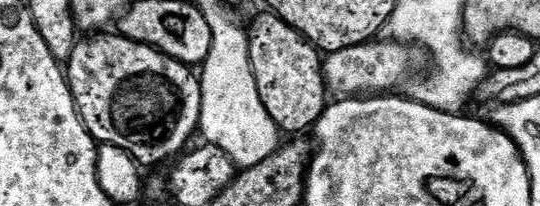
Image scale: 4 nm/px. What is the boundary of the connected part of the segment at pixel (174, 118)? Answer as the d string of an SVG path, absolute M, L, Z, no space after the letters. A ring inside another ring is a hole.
M113 31L86 36L86 41L78 40L67 62L69 89L87 131L102 146L121 148L141 167L157 165L168 157L176 158L190 144L188 141L193 133L195 137L201 124L201 83L198 74L182 61L176 61L158 49L109 32Z

